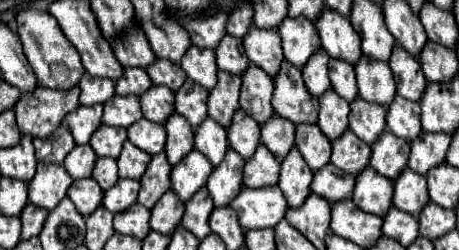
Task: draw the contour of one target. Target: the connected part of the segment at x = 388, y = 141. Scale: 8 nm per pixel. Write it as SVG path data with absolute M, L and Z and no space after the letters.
M385 130L377 138L375 146L371 146L369 166L375 172L387 176L389 180L395 180L395 176L399 176L399 172L407 166L407 156L409 156L409 142Z

